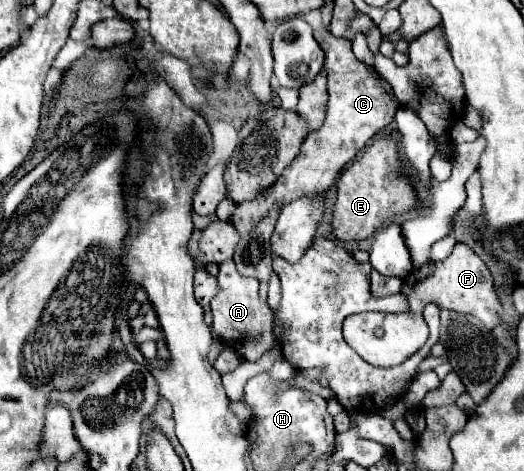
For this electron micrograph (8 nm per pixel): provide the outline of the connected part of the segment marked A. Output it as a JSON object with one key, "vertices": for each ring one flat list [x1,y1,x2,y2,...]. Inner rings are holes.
{"vertices":[[230,259,230,261,220,263,218,285,220,285,220,291,210,303,210,309,214,315,212,327,214,327,216,335,226,345,234,347,236,353,240,355,240,359,244,359,244,361,260,359,262,353,266,353,276,343,276,339,272,335,272,311,268,307,268,303,258,299,258,281,238,275,234,261]]}

